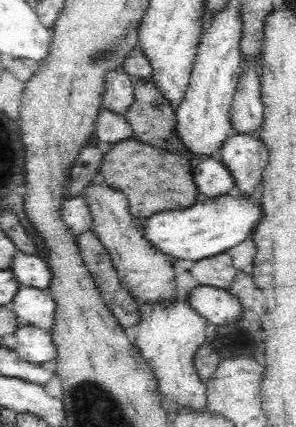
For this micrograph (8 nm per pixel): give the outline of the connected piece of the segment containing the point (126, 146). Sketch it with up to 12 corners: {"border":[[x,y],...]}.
{"border":[[127,138],[101,159],[107,183],[148,218],[201,195],[190,157]]}

